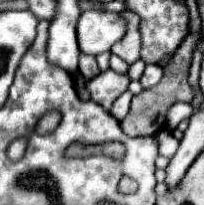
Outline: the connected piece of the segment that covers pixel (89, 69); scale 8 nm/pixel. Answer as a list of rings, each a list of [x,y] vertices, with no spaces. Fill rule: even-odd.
[[[81,54],[81,58],[79,58],[79,70],[81,70],[81,74],[83,74],[87,80],[91,80],[95,74],[99,74],[99,68],[97,68],[97,60],[95,60],[95,56]]]

